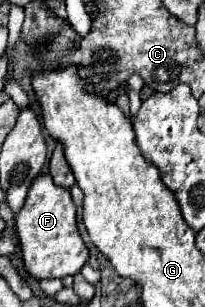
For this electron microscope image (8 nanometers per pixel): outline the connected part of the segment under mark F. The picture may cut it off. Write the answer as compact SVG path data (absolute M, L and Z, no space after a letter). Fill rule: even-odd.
M38 175L30 185L26 203L16 215L16 231L24 267L34 279L62 279L78 273L88 261L88 247L84 245L76 225L76 205L72 195L68 189L58 187L50 175Z

